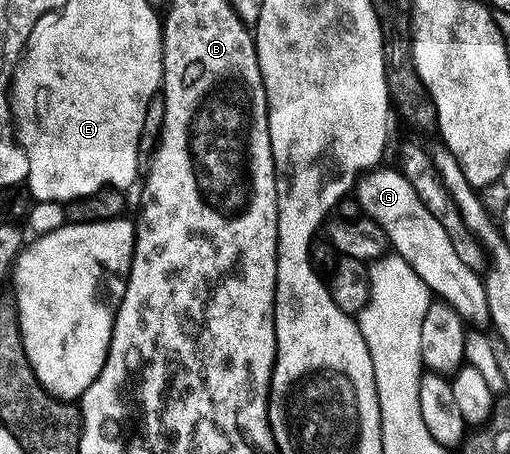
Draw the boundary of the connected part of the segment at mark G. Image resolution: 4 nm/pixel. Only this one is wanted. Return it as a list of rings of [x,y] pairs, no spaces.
[[[381,167],[370,171],[370,173],[361,177],[356,185],[355,198],[360,203],[362,212],[383,228],[388,244],[392,247],[396,256],[405,259],[416,271],[417,275],[421,277],[422,282],[429,287],[432,294],[453,307],[461,315],[464,324],[472,325],[477,329],[482,328],[483,326],[481,325],[483,324],[486,326],[490,322],[490,313],[488,311],[487,289],[484,280],[476,270],[469,268],[462,259],[459,259],[445,227],[427,209],[427,205],[423,203],[419,193],[415,191],[415,187],[406,179],[404,174],[396,168],[394,170],[387,168]]]

